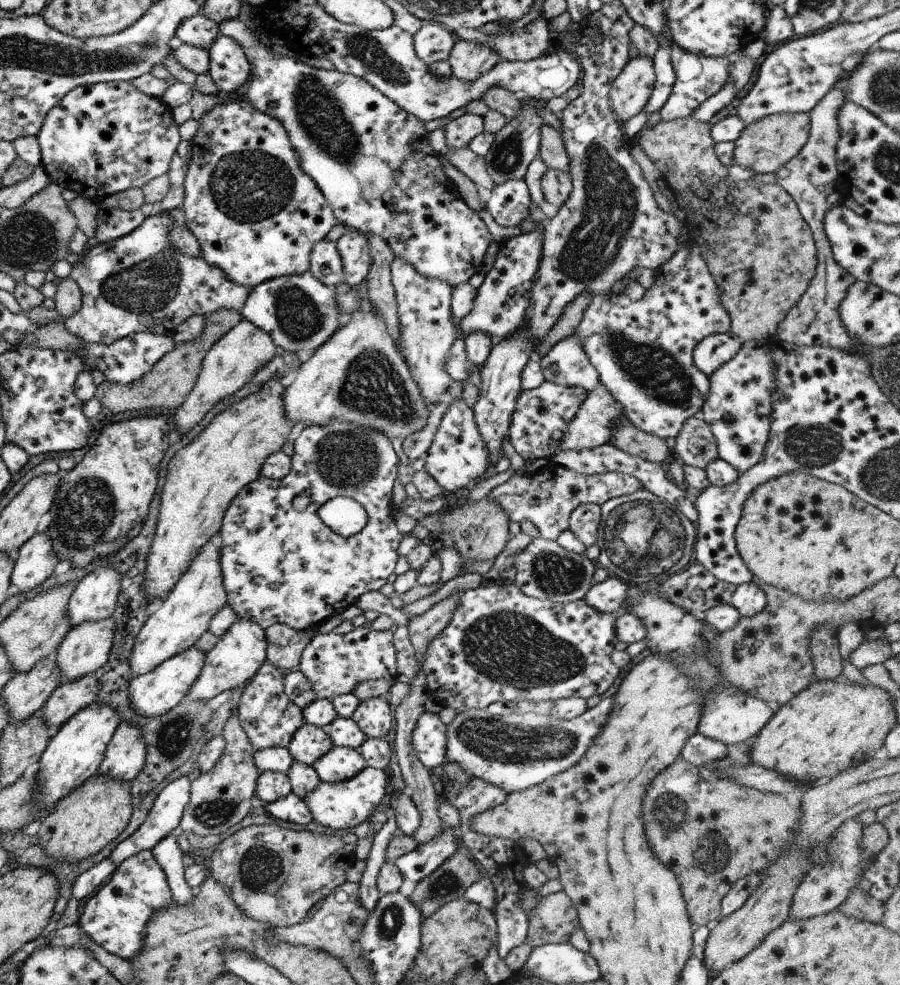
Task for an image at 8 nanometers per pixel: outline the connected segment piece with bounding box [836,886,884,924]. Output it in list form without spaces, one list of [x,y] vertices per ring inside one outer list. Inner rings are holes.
[[[856,886],[836,909],[843,916],[858,915],[863,921],[877,924],[880,923],[880,918],[883,915],[883,908],[882,902],[871,898],[869,894],[865,894]]]

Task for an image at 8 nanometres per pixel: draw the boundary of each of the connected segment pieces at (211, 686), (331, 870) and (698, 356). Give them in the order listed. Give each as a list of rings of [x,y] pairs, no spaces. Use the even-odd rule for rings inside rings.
[[[246,619],[235,620],[227,628],[227,632],[220,636],[217,644],[209,652],[204,653],[201,672],[185,697],[192,702],[205,702],[223,691],[243,686],[263,664],[266,643],[264,630],[260,626]]]
[[[277,824],[249,825],[216,842],[217,848],[210,856],[209,870],[215,882],[223,886],[229,898],[243,914],[265,922],[270,927],[289,927],[303,922],[307,912],[323,900],[331,890],[345,882],[347,868],[356,860],[353,854],[355,841],[353,832],[343,836],[327,836],[307,830],[295,831]]]
[[[727,333],[707,335],[692,350],[693,364],[706,375],[733,358],[742,341]]]

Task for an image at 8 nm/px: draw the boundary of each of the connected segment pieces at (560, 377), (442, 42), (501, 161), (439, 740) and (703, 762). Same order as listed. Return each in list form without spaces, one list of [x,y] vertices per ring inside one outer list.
[[[576,331],[561,338],[537,361],[547,382],[581,387],[586,392],[593,390],[599,383],[597,370],[587,360]]]
[[[426,21],[412,36],[412,48],[417,58],[428,66],[433,62],[445,61],[455,39],[453,33],[442,25]]]
[[[522,97],[523,105],[515,118],[506,121],[505,126],[494,133],[495,138],[489,150],[483,156],[485,172],[489,174],[493,186],[499,186],[507,180],[521,180],[529,163],[539,156],[542,138],[540,132],[543,122],[539,117],[539,110],[546,106],[546,100]]]
[[[423,712],[411,732],[411,746],[419,762],[431,771],[445,763],[446,726],[437,714]]]
[[[695,732],[685,740],[679,758],[693,766],[712,766],[725,757],[726,752],[726,746],[722,742],[705,738]]]

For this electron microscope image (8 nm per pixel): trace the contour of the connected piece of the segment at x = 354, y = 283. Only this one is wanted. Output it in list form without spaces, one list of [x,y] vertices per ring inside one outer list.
[[[346,229],[335,242],[343,267],[343,283],[352,287],[361,288],[369,272],[371,257],[366,237],[353,229]]]

